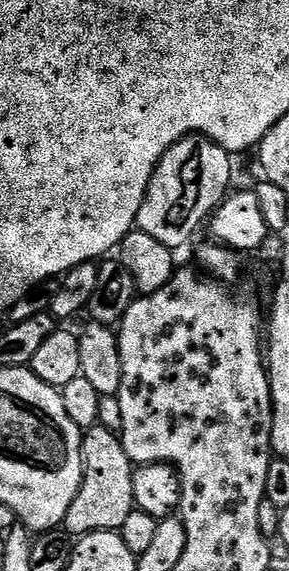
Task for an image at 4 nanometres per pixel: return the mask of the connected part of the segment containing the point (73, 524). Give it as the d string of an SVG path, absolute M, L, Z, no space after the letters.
M96 425L90 427L82 436L82 483L76 492L76 500L72 500L72 508L68 508L68 516L64 523L67 535L81 536L105 530L117 531L124 520L136 509L134 505L134 472L136 466L131 462L128 452L124 452L124 444L117 433L108 428Z

